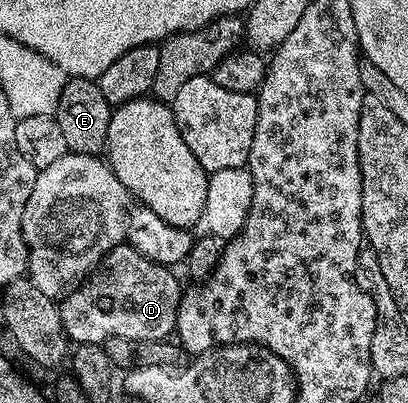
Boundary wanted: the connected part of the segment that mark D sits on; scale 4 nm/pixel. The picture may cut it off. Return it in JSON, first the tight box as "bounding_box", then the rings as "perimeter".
{"bounding_box":[59,242,183,345],"perimeter":[[[128,242],[115,245],[108,255],[109,257],[106,260],[104,257],[103,263],[92,275],[82,279],[60,301],[59,309],[62,328],[68,339],[74,345],[85,343],[104,345],[105,340],[112,336],[115,338],[131,338],[132,340],[170,339],[174,335],[177,326],[179,302],[181,301],[181,293],[183,291],[183,284],[180,284],[173,277],[174,269],[143,258],[143,254],[139,254],[139,250],[135,250]]]}

